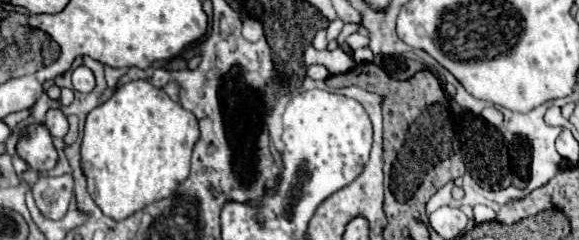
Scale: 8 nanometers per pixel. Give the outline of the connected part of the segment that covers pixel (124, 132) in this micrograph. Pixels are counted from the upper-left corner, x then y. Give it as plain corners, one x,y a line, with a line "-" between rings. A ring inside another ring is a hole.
134,80
120,86
108,102
88,114
84,126
80,156
82,172
86,176
86,186
92,200
106,216
124,220
148,204
174,194
190,174
190,156
198,136
200,128
196,116
170,100
164,90
152,86
148,80

